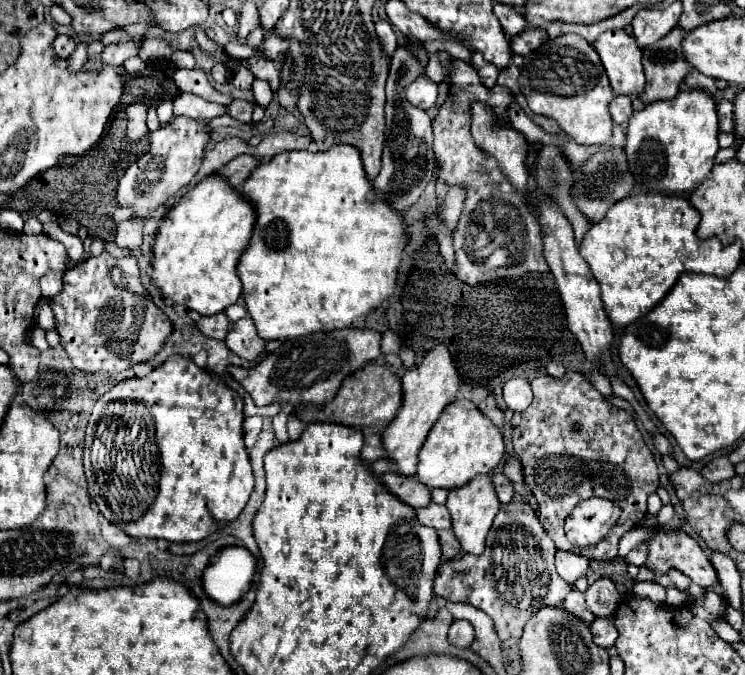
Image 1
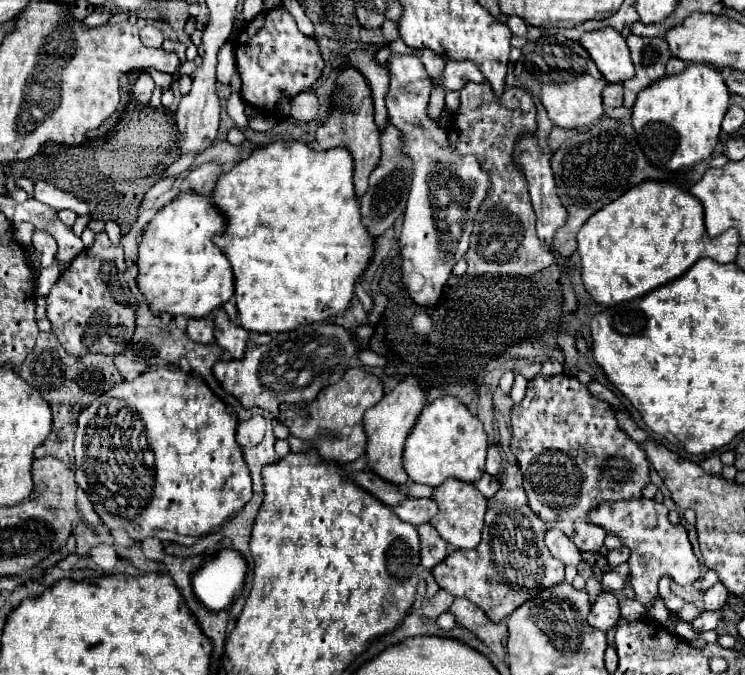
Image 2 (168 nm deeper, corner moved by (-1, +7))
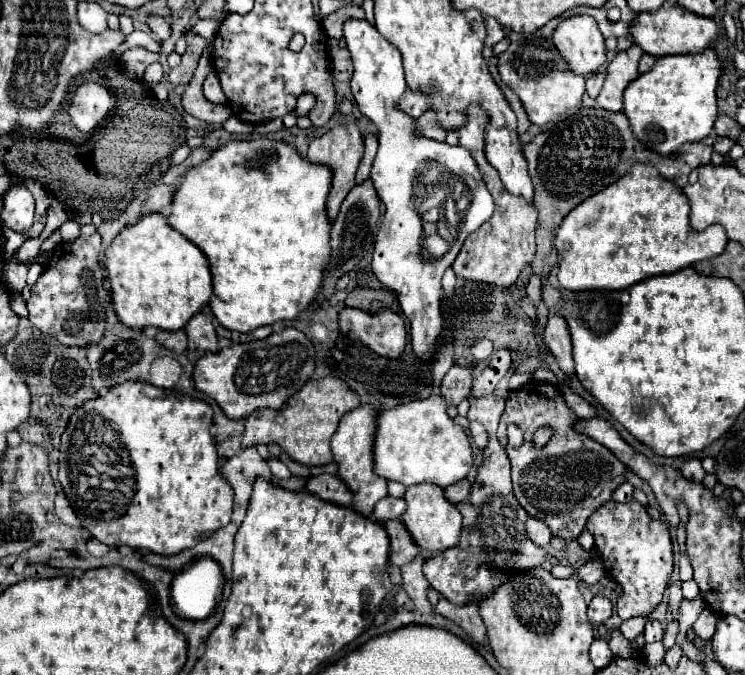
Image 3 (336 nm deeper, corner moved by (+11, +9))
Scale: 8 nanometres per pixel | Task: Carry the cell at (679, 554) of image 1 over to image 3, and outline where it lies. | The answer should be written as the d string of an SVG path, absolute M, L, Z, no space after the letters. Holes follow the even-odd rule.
M610 499L604 503L604 507L590 515L586 529L596 537L594 547L602 557L606 573L624 589L616 603L620 619L626 621L632 617L650 617L662 601L674 569L668 525L664 521L652 521L646 513L646 507L634 499L628 503Z

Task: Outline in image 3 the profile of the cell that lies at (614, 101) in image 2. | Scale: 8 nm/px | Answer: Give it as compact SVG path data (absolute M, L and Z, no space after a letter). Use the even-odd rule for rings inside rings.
M598 71L598 73L592 73L592 75L588 75L586 77L586 93L592 97L592 99L596 99L596 95L600 93L600 89L602 89L602 85L604 85L604 73L602 71Z

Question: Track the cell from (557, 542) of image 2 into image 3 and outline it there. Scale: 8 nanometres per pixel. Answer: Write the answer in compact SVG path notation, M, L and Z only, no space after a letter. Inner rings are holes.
M528 517L528 521L526 521L526 535L538 547L548 545L550 537L552 537L552 533L548 531L548 525L544 525L540 519L532 519L532 517Z

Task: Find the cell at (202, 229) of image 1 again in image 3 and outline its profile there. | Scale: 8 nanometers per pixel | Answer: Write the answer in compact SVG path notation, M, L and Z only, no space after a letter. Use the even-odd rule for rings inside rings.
M144 215L136 225L126 227L106 249L104 267L110 281L114 311L120 323L132 329L156 327L162 331L180 331L188 319L208 303L212 295L212 275L208 271L204 253L194 243L188 243L188 239L184 239L178 231L172 231L164 215Z

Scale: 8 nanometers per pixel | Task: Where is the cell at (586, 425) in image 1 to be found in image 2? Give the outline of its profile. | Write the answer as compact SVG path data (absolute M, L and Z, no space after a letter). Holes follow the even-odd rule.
M534 375L528 381L526 397L512 409L512 453L524 475L524 489L532 511L548 525L566 533L566 537L582 553L598 553L608 531L586 521L586 513L600 501L608 499L640 499L642 489L650 483L650 463L644 449L630 439L618 425L618 417L610 403L596 399L586 385L570 375Z

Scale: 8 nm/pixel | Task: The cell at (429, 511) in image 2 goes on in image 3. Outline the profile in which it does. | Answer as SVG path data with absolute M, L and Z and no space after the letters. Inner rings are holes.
M384 497L376 503L374 507L374 513L372 513L372 519L376 521L388 521L388 519L400 519L400 515L404 513L404 499L394 499L394 497Z

